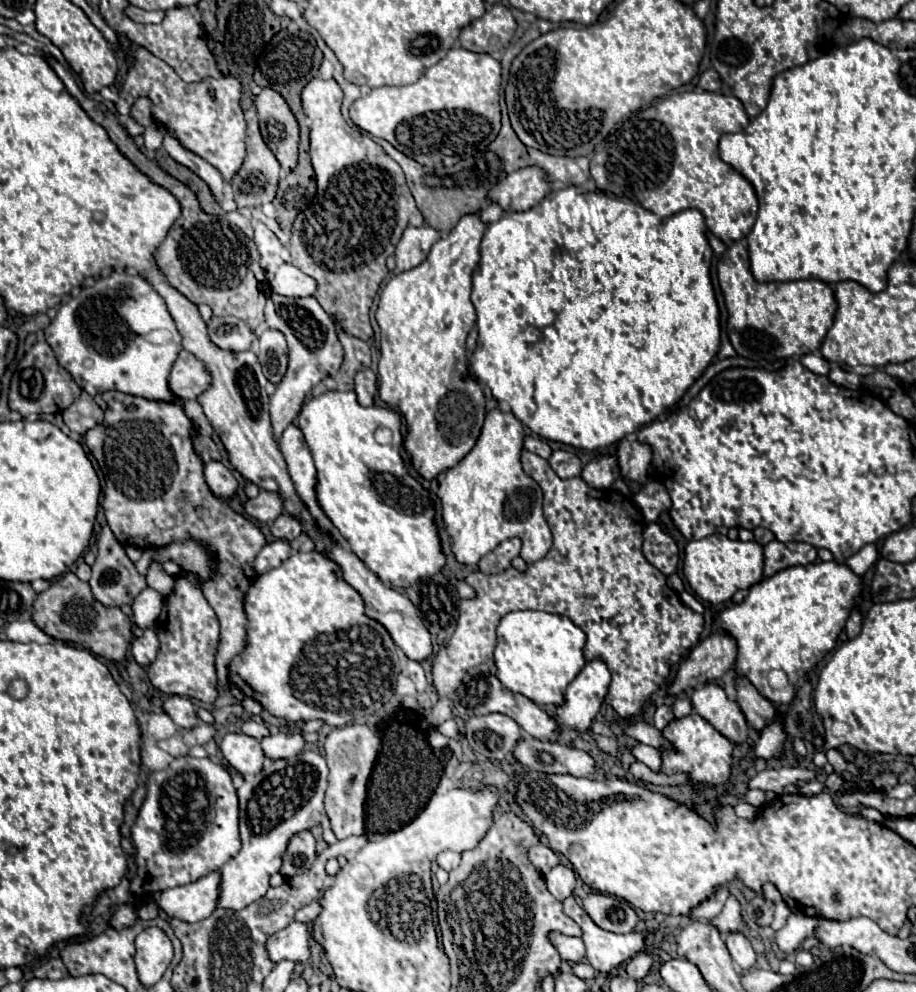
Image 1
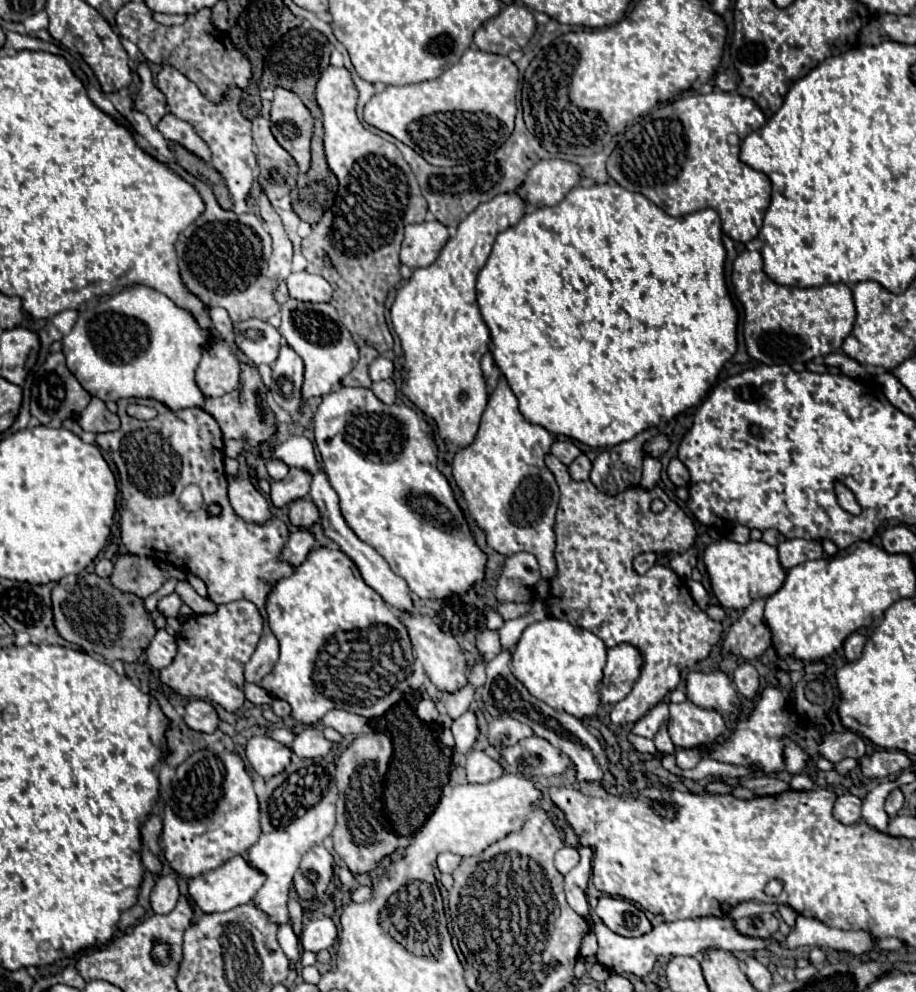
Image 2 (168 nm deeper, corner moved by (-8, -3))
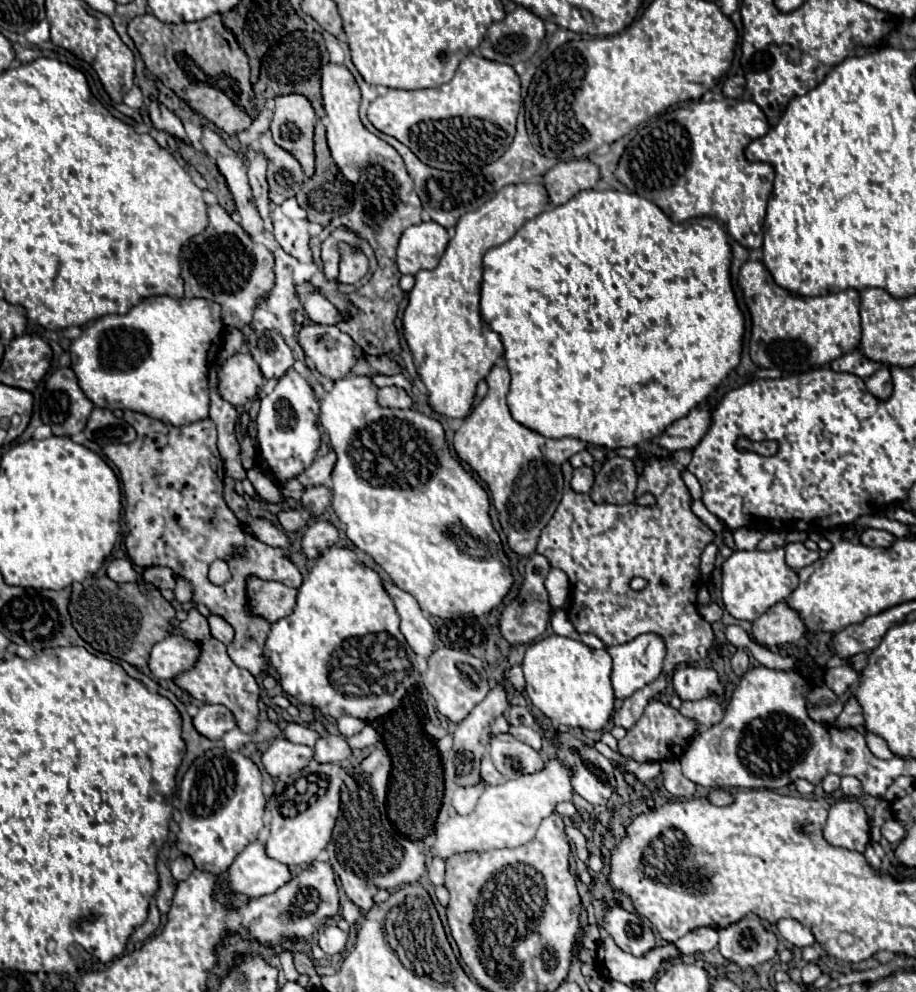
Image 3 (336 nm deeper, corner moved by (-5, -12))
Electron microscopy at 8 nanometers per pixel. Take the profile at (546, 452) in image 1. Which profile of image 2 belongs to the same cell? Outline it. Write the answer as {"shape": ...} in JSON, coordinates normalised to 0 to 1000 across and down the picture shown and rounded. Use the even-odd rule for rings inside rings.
{"shape":[[[608,445],[608,447],[602,451],[602,457],[604,457],[612,467],[621,469],[621,467],[626,467],[626,465],[634,459],[634,453],[632,453],[628,447],[623,447],[623,445]]]}

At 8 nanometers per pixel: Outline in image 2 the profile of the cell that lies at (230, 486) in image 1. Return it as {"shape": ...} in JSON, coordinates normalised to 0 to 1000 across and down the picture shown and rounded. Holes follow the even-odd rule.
{"shape":[[[250,481],[250,505],[257,517],[270,527],[291,527],[296,517],[296,507],[278,493],[272,483]]]}

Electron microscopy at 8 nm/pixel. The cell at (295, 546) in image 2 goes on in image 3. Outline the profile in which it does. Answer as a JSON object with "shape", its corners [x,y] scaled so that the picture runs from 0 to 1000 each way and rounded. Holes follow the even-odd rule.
{"shape":[[[345,524],[341,530],[334,532],[328,546],[328,556],[338,565],[349,560],[358,550],[369,546],[369,534],[360,526]]]}

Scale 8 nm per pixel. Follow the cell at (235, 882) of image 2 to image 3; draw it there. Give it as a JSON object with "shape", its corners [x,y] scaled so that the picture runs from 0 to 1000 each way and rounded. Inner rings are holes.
{"shape":[[[286,849],[271,851],[242,885],[247,903],[269,903],[271,907],[301,899],[319,885],[319,879],[288,861]]]}

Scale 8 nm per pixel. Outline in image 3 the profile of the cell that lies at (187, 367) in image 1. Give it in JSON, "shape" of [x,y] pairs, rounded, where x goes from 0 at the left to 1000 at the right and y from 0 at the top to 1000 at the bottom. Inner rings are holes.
{"shape":[[[260,355],[245,365],[238,365],[238,395],[240,399],[260,409],[269,407],[286,391],[286,377],[282,367],[271,355]]]}

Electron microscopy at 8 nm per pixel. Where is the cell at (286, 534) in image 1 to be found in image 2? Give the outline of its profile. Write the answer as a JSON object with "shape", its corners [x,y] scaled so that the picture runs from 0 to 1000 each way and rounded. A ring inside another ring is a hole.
{"shape":[[[337,501],[322,503],[320,507],[316,507],[316,523],[322,531],[337,533],[348,523],[348,513]]]}

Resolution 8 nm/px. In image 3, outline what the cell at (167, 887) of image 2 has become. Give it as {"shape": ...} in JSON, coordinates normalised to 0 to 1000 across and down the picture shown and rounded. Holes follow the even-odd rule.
{"shape":[[[197,863],[197,865],[192,865],[192,867],[186,871],[186,879],[188,879],[188,885],[190,885],[192,889],[203,887],[210,877],[212,877],[212,871],[210,871],[210,867],[207,867],[205,863]]]}

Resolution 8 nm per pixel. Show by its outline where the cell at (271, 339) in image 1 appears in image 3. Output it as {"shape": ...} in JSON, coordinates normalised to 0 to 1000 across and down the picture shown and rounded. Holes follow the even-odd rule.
{"shape":[[[312,373],[303,383],[299,393],[286,401],[284,415],[279,421],[282,431],[282,466],[288,470],[299,488],[308,488],[308,484],[323,482],[334,468],[341,468],[345,462],[345,454],[349,450],[349,433],[347,433],[347,403],[343,401],[336,385],[321,373]]]}

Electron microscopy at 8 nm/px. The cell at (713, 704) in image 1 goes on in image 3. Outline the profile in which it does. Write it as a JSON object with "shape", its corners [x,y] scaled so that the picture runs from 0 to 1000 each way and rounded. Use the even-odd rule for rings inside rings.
{"shape":[[[762,671],[738,673],[734,681],[734,690],[742,706],[753,706],[753,708],[771,704],[777,696],[790,696],[782,675],[762,673]]]}

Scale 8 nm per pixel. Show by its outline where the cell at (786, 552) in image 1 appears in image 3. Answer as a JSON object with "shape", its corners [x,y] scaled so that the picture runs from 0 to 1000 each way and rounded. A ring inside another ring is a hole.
{"shape":[[[865,546],[858,550],[858,569],[865,575],[873,575],[878,571],[884,571],[886,567],[893,565],[893,556],[882,554],[878,548],[873,546]]]}

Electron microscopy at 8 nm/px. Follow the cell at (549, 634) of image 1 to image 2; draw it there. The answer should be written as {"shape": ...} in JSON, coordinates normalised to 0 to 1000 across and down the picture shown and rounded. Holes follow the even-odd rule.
{"shape":[[[602,622],[595,626],[586,626],[571,636],[560,656],[558,674],[560,680],[588,707],[597,709],[606,717],[617,717],[636,725],[652,721],[656,713],[654,693],[660,666],[663,652],[652,640],[634,632],[626,632],[621,626]]]}

